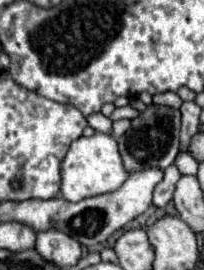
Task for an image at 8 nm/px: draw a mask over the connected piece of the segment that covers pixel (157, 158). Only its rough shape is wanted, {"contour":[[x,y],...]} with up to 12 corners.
{"contour":[[142,110],[118,140],[126,170],[168,168],[178,156],[180,110]]}

